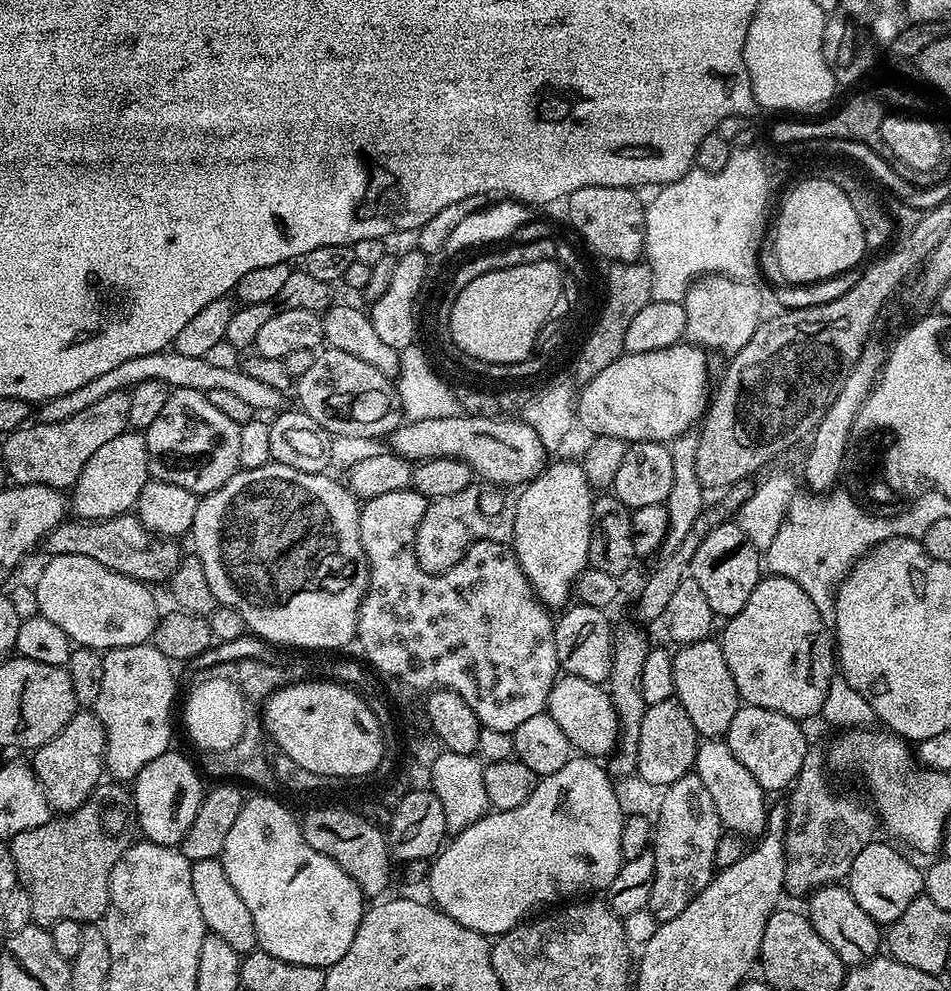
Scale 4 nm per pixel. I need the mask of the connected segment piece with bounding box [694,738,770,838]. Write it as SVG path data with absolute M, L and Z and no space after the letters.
M708 738L696 750L696 767L694 774L702 778L706 790L710 790L710 798L714 806L718 806L718 818L727 831L736 833L741 838L759 838L768 826L769 801L758 782L754 782L754 774L734 758L727 739Z

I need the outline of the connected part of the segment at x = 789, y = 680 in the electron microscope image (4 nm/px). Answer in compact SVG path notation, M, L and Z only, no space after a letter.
M765 575L758 586L754 586L754 594L750 594L746 606L742 606L738 614L727 617L725 624L728 625L724 628L724 636L719 637L720 648L724 652L726 666L730 666L730 674L734 674L734 686L738 686L738 694L744 704L778 710L778 714L786 714L791 720L801 722L807 722L811 716L819 717L838 661L829 621L822 618L818 606L810 602L810 594L806 594L798 582L785 576Z

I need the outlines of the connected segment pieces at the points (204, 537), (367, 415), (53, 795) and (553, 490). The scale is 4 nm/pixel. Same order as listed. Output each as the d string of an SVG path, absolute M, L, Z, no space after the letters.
M267 464L266 466L258 466L257 468L246 468L239 472L235 472L229 480L225 482L218 490L209 492L207 496L200 500L198 506L198 514L194 514L194 522L192 523L192 531L190 533L190 541L194 547L194 554L202 562L202 567L206 569L206 578L210 582L210 590L214 590L214 598L217 605L233 608L238 610L238 614L242 614L242 618L246 622L248 632L251 635L261 636L264 640L269 640L272 644L281 644L284 648L309 648L312 652L328 652L331 648L344 648L348 643L356 640L356 623L358 622L358 614L360 613L360 603L364 597L364 592L368 588L368 563L366 562L366 554L362 550L362 542L360 541L360 509L357 497L353 496L351 491L343 483L340 484L336 480L331 480L328 474L302 474L302 470L290 470L290 466L282 466L281 464Z
M325 347L317 355L314 366L310 366L310 370L306 370L306 374L298 378L297 384L300 384L296 388L297 394L300 395L299 407L306 414L310 414L310 418L314 418L318 426L331 432L333 437L361 436L361 441L367 442L373 438L379 438L378 436L387 437L402 423L402 411L395 383L389 377L378 374L374 366L362 362L362 358L354 358L354 354L346 354L337 348Z
M80 710L55 738L31 753L30 767L47 792L51 808L57 813L67 814L88 801L88 795L105 775L105 750L106 734L102 722L96 717L95 711Z
M560 460L557 464L549 463L519 492L520 497L514 500L516 517L510 547L532 583L536 599L549 609L563 609L569 603L568 595L573 595L580 573L589 567L594 489L586 478L583 463Z

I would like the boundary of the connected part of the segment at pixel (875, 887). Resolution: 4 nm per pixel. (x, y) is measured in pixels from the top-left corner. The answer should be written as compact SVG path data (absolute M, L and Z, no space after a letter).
M873 842L866 845L854 858L854 866L850 866L850 874L846 887L854 902L870 914L877 924L887 926L893 924L924 891L924 872L916 869L902 853L888 844Z

